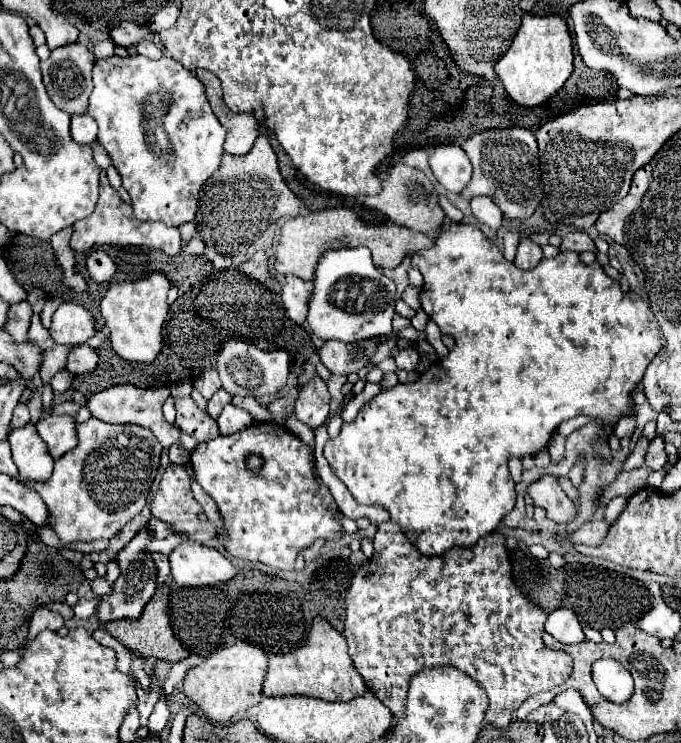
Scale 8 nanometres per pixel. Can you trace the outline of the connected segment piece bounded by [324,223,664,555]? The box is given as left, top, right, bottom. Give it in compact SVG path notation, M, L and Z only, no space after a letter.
M446 223L440 229L440 235L436 239L436 245L426 251L418 251L412 255L412 267L420 269L424 275L424 287L420 291L420 305L426 311L426 315L440 327L442 333L454 335L456 345L450 349L448 357L436 361L426 369L418 381L404 385L398 383L392 389L380 391L374 399L370 399L364 409L358 413L358 417L352 423L344 423L342 431L336 439L330 439L324 447L324 455L336 473L336 477L348 487L348 491L354 495L358 503L364 505L382 505L388 509L390 519L398 523L406 537L424 553L424 555L442 555L450 551L452 547L472 547L480 537L490 535L498 523L514 509L516 503L516 491L514 491L514 481L508 471L508 459L514 455L518 459L522 457L534 457L538 453L548 451L550 439L558 425L562 421L568 421L570 417L576 415L588 415L602 425L616 425L620 417L628 415L634 417L634 409L630 403L630 393L634 387L642 381L646 367L650 361L656 357L656 353L662 349L664 341L656 323L654 313L650 311L648 303L636 295L634 291L624 293L620 289L620 283L610 279L600 263L586 265L580 261L578 253L564 251L554 259L542 259L538 267L530 271L520 271L514 263L506 261L502 257L502 251L484 237L484 233L474 227L474 225L456 225L456 223Z

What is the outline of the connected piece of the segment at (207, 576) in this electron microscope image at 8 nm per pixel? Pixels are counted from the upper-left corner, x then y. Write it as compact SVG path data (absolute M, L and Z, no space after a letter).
M182 541L168 559L172 577L180 587L212 587L236 575L234 565L218 549L192 541Z

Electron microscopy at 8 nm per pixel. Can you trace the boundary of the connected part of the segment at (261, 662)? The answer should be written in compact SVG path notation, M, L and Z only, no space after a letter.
M238 639L234 645L218 649L184 679L184 695L196 703L212 721L228 723L236 713L250 709L262 699L262 681L266 677L268 656L264 650Z

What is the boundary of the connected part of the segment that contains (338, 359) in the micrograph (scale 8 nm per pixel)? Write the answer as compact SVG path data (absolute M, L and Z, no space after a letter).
M376 339L342 343L342 341L326 341L320 349L320 361L328 367L332 375L350 375L358 373L370 363L378 347Z

